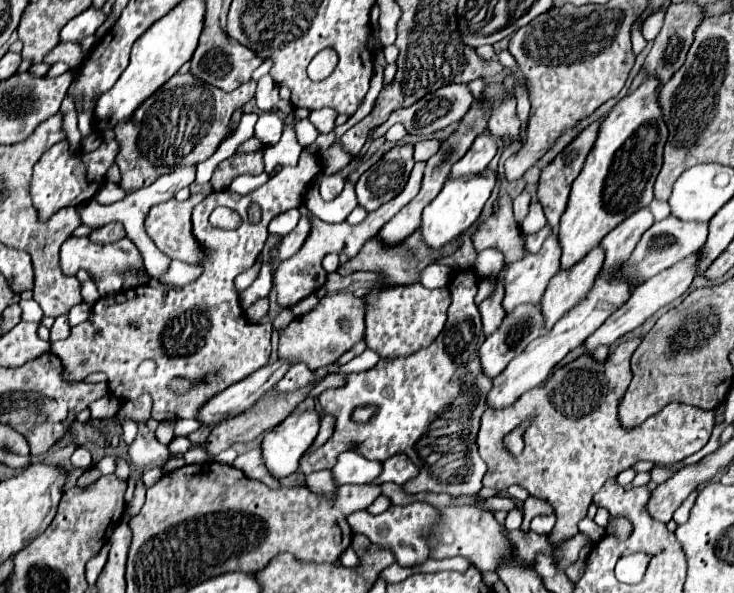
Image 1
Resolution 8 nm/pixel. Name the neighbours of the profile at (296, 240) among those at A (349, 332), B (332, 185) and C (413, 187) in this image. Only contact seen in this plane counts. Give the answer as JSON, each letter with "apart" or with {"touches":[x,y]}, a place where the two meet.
{"A":"apart","B":"apart","C":{"touches":[304,239]}}

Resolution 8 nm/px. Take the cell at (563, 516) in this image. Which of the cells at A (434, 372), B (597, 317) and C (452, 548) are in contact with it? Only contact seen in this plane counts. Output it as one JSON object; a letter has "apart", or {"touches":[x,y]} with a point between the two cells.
{"A":{"touches":[478,451]},"B":{"touches":[517,398]},"C":{"touches":[562,539]}}

